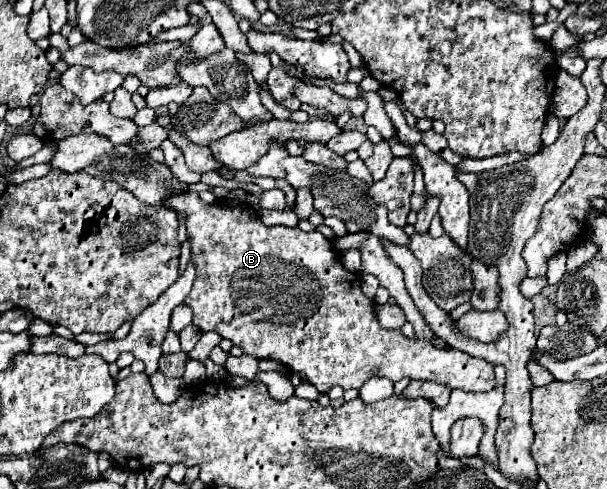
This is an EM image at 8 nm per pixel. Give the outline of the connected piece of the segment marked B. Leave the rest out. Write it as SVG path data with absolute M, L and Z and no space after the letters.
M169 191L163 197L163 205L177 211L177 213L185 213L185 227L187 227L187 237L191 243L191 261L195 265L195 283L193 289L189 293L189 297L185 297L183 303L187 303L193 309L193 325L199 331L217 331L223 339L229 339L233 345L241 347L243 353L259 357L259 359L275 359L281 361L283 365L287 365L289 369L293 369L295 373L305 373L309 383L313 383L317 387L317 391L325 393L329 391L333 385L339 385L343 389L359 389L367 379L371 377L387 377L393 383L397 383L403 377L409 379L423 379L423 381L445 381L445 385L449 385L451 389L461 389L461 391L491 391L495 387L495 375L493 375L493 365L475 357L469 357L463 351L457 349L437 349L433 347L429 341L423 339L407 339L399 329L383 329L377 321L375 315L375 301L365 297L361 291L361 283L359 283L359 275L353 271L347 271L339 259L339 255L335 253L335 249L331 247L331 241L325 239L321 233L311 231L311 233L303 233L299 227L285 227L285 225L275 225L269 227L265 225L257 211L243 203L229 203L229 201L215 201L215 203L205 203L199 199L197 193L193 191Z

